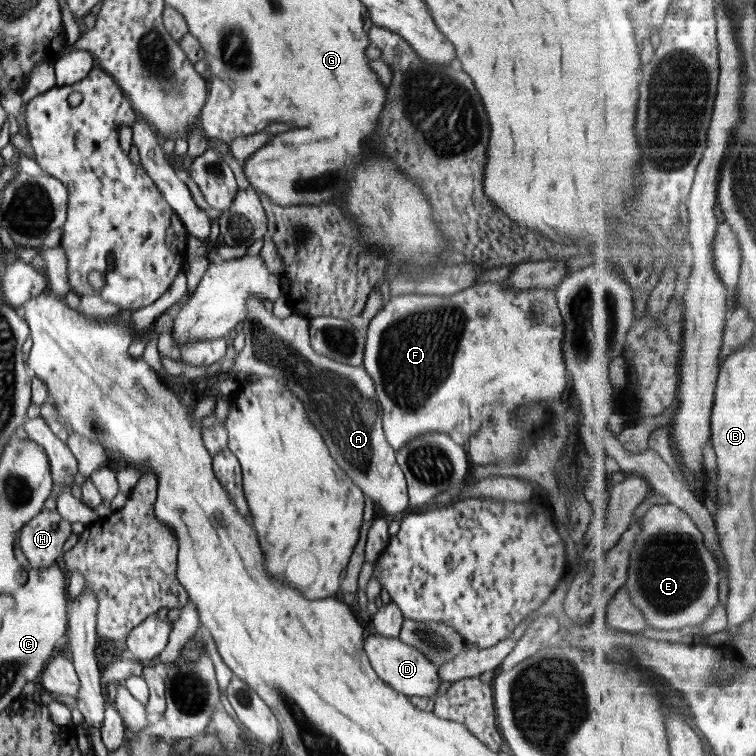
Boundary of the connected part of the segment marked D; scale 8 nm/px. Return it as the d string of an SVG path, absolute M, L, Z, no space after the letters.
M377 632L363 640L363 648L376 674L394 690L409 698L412 696L434 698L437 695L441 683L440 675L438 675L439 668L418 649L404 644L397 636L386 637Z

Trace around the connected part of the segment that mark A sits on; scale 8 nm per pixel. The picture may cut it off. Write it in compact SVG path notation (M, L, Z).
M248 295L246 299L247 318L243 319L242 328L246 335L246 344L242 351L237 354L233 368L228 375L238 377L240 372L254 373L258 377L276 378L277 382L283 383L292 394L296 394L310 418L310 422L319 430L324 438L324 445L329 449L332 459L336 464L355 482L356 486L364 492L367 498L372 498L377 506L380 506L390 517L395 517L406 511L410 504L408 496L408 484L404 472L400 466L396 466L396 452L384 436L382 417L384 410L378 400L373 379L367 374L362 366L350 366L336 360L328 359L317 354L311 348L309 340L309 320L298 315L290 315L288 318L278 319L277 316L268 312L260 299Z

